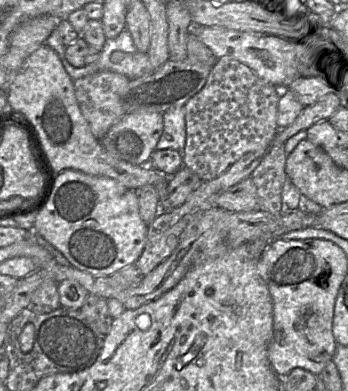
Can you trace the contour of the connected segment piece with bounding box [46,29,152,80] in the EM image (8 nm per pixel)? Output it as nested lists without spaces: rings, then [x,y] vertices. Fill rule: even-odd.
[[[126,29],[114,38],[106,38],[98,60],[81,67],[75,67],[65,59],[65,45],[58,33],[52,33],[46,40],[46,44],[56,52],[72,80],[99,71],[113,71],[123,74],[129,79],[140,77],[152,71],[147,53],[140,52],[136,48]]]

